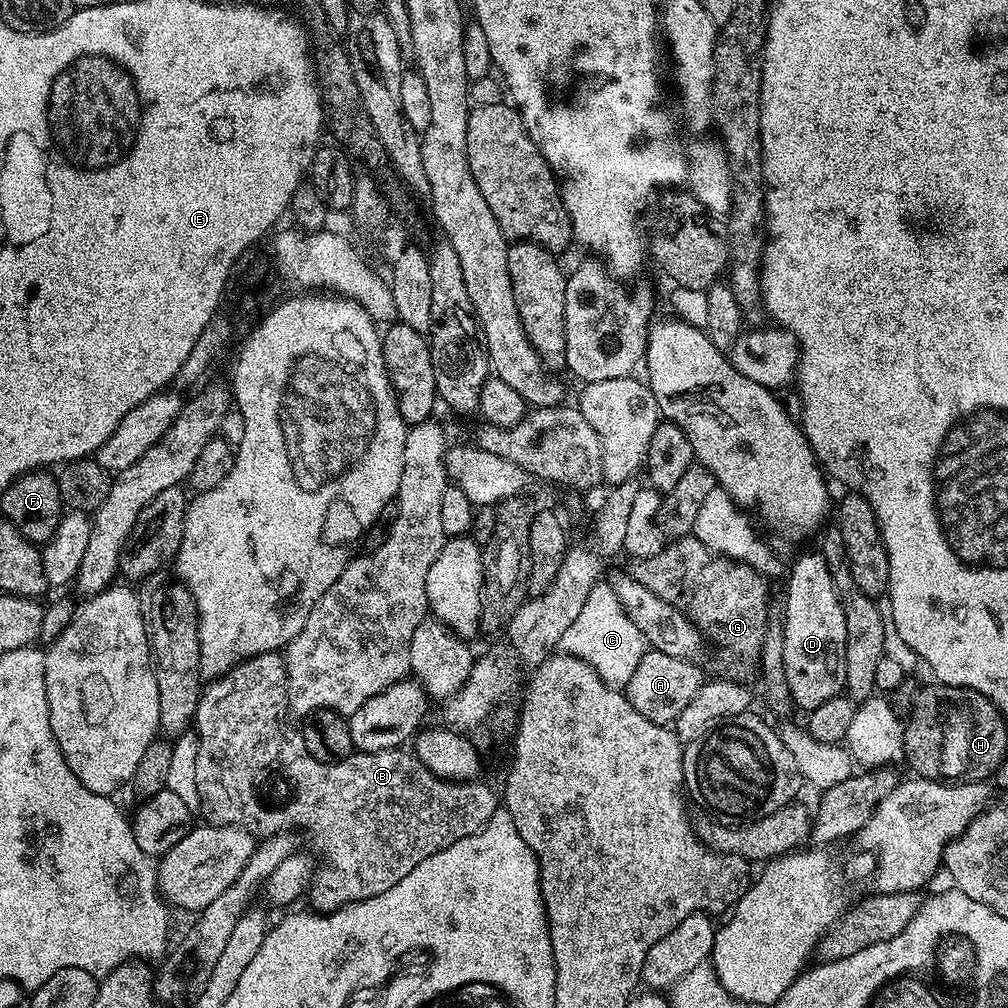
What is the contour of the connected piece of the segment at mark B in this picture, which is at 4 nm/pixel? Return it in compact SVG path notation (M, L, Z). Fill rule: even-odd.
M259 652L256 656L251 656L249 660L241 660L229 672L217 675L213 680L216 681L209 688L207 685L201 691L200 701L196 707L194 717L194 731L196 737L200 739L198 742L198 758L194 762L194 782L198 782L198 794L200 795L202 809L204 808L205 814L208 815L207 819L217 826L221 824L239 825L251 814L252 803L255 800L281 800L284 803L284 809L280 812L280 820L284 823L281 825L285 829L301 830L300 828L305 828L306 831L313 832L316 836L332 836L329 840L320 840L316 844L317 850L328 859L328 868L317 867L310 885L311 907L321 913L334 912L338 908L343 908L346 904L353 904L366 898L374 898L378 894L390 890L390 886L402 882L402 878L406 878L406 874L410 874L410 870L414 870L414 866L418 866L418 862L438 854L438 850L450 846L455 840L461 840L470 834L481 832L498 810L498 796L497 793L496 796L492 793L490 785L480 784L479 779L445 780L443 776L436 776L426 766L422 766L419 758L403 747L382 750L381 752L356 752L333 764L318 762L318 758L314 758L310 754L310 750L306 750L303 731L297 725L295 728L291 724L294 716L288 707L288 671L284 665L283 655L280 652Z

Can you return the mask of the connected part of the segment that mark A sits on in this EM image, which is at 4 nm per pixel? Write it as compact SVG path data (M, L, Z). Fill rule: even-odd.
M645 651L642 662L638 662L630 682L622 690L624 697L628 699L630 706L634 706L634 710L638 710L638 714L650 718L650 722L671 725L704 685L706 676L705 673L700 673L700 667L699 663L690 660L670 658L670 654Z

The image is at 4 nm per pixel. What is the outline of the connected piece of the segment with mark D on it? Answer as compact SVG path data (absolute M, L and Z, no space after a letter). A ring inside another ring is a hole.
M823 551L804 552L792 564L792 573L788 576L788 593L782 599L784 621L784 645L782 662L785 663L786 680L792 703L797 709L811 710L830 702L830 698L841 695L844 687L844 651L846 642L846 622L840 605L840 595L836 592L830 578L828 563L824 560Z

